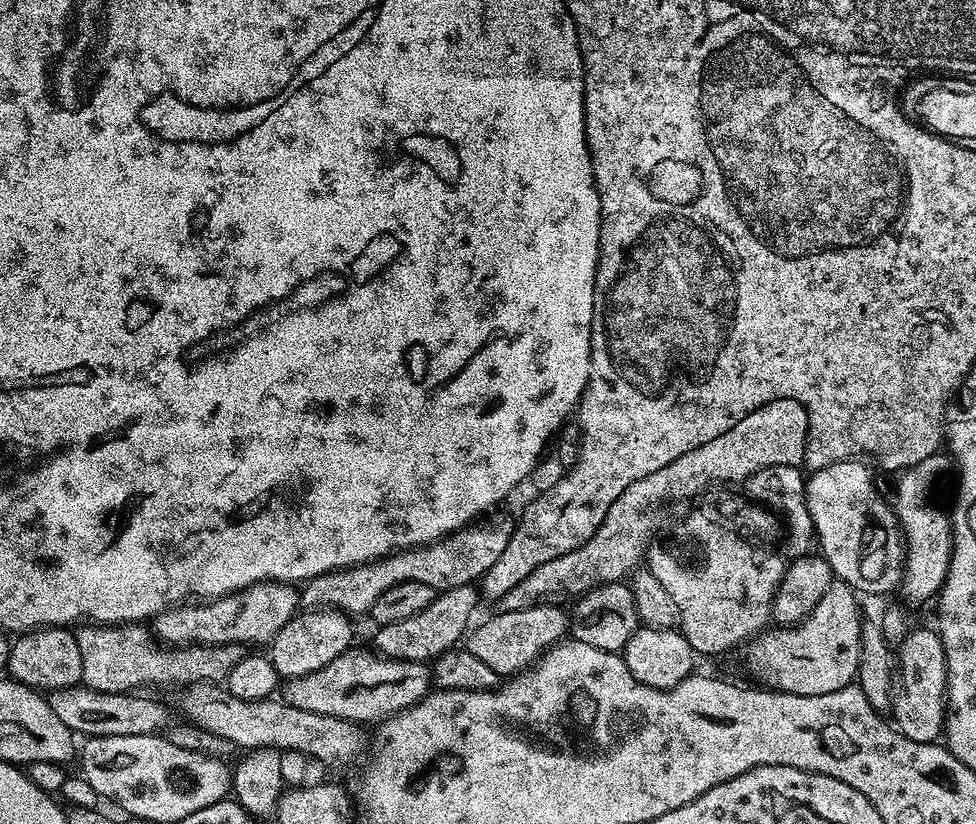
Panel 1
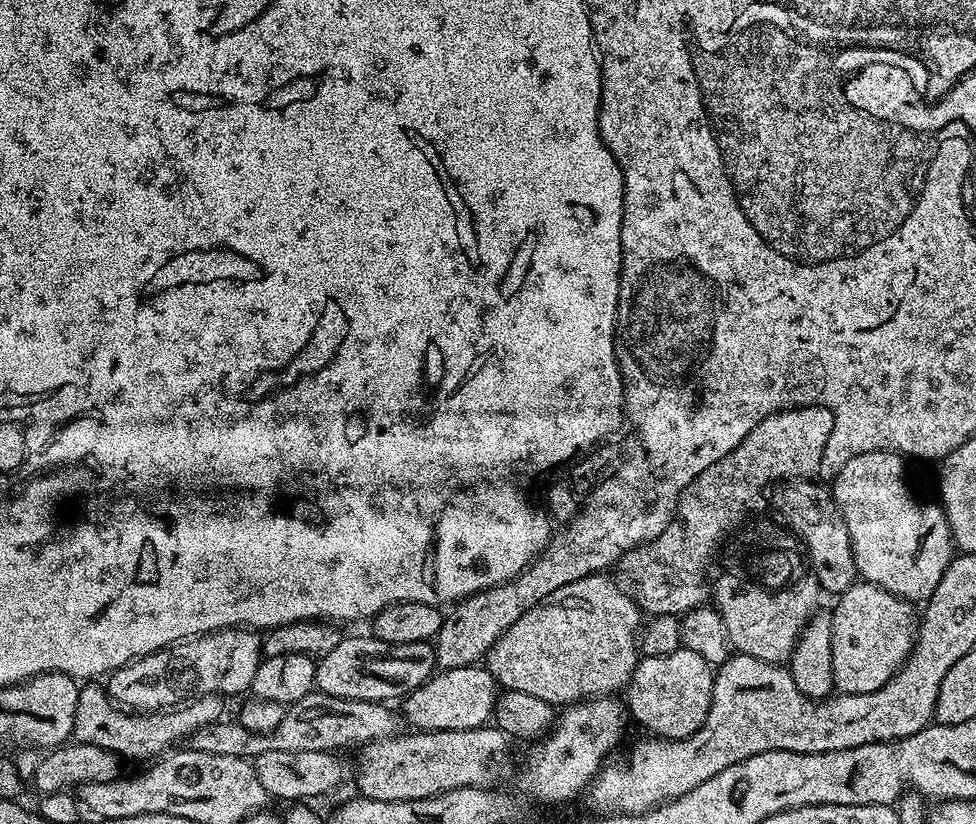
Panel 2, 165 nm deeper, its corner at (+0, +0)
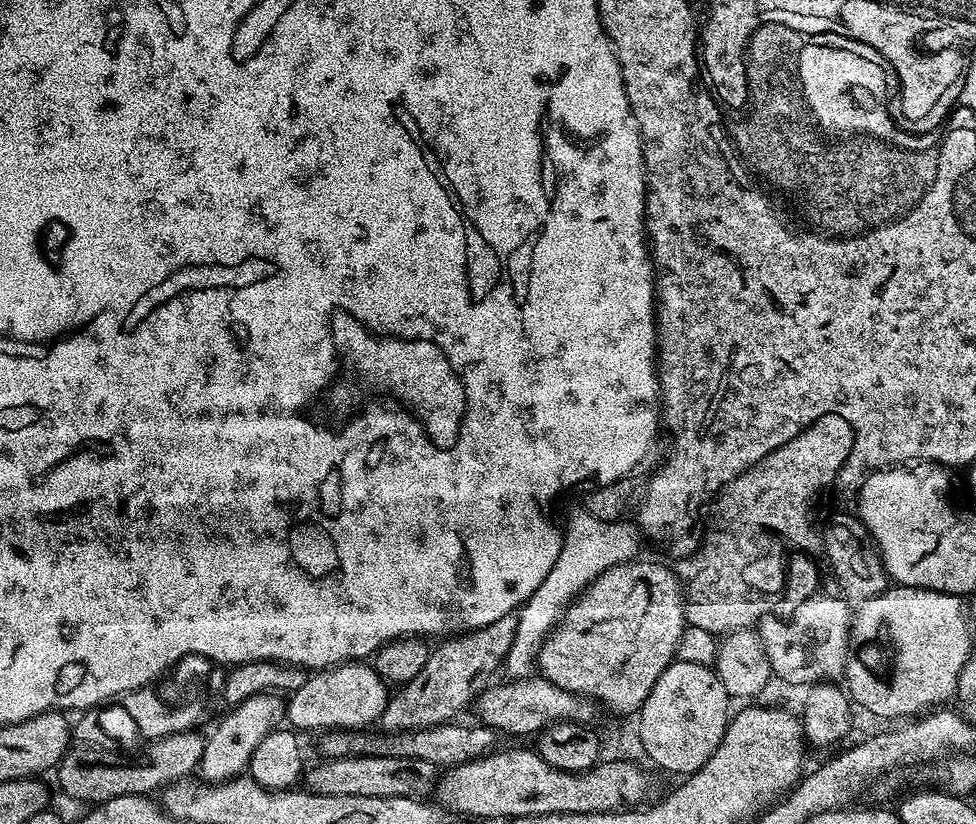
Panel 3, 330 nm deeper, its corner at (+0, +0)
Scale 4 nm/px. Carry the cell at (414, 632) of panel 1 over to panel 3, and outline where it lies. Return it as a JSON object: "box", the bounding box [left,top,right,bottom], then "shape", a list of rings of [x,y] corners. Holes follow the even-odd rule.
{"box":[286,663,389,733],"shape":[[[371,663],[338,664],[334,668],[313,671],[306,686],[287,697],[286,720],[293,729],[301,733],[364,730],[367,729],[367,724],[375,725],[379,721],[389,699],[389,685],[381,681],[379,674],[372,669]]]}

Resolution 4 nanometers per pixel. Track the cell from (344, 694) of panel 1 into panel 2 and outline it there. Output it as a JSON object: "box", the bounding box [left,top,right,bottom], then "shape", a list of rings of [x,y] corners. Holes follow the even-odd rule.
{"box":[403,666,498,732],"shape":[[[484,666],[446,668],[428,677],[428,681],[403,697],[405,721],[422,732],[442,730],[470,730],[483,728],[493,719],[496,711],[498,685]]]}

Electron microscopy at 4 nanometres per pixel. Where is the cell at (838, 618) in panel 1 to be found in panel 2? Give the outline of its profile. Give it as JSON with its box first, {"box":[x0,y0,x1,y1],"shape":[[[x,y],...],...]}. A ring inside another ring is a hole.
{"box":[831,582,918,696],"shape":[[[857,582],[849,586],[844,592],[839,593],[836,608],[831,609],[832,614],[832,665],[834,666],[835,691],[845,696],[852,694],[869,694],[870,691],[878,691],[882,686],[886,686],[890,678],[903,666],[905,660],[912,652],[913,643],[917,636],[918,612],[912,608],[913,605],[907,600],[900,600],[894,594],[882,590],[878,586],[867,582]]]}

